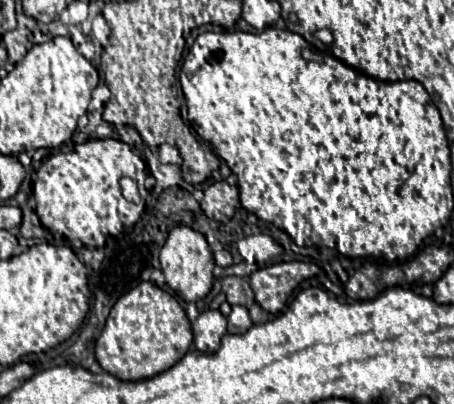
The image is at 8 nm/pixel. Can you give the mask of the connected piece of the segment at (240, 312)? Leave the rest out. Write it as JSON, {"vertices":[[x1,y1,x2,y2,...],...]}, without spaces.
{"vertices":[[232,306,232,312,228,316,228,332,230,334,240,334,246,332,252,326,250,314,244,306]]}

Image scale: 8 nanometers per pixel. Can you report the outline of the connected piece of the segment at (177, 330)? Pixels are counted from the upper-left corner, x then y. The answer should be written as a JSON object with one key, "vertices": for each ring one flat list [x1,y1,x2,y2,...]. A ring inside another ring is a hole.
{"vertices":[[140,282,112,306,106,326,96,340,96,360,120,380,142,380,176,364,190,350,190,344,190,320,178,300,152,282]]}

